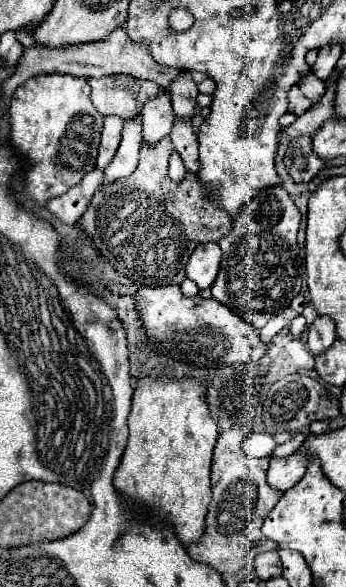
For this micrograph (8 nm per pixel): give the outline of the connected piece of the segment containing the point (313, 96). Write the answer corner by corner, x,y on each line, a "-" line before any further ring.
310,72
310,74
306,74
306,76
302,78
302,82
300,82
300,90
302,90
302,92
304,92
304,96
306,96
306,98
310,98
312,102
318,102
318,100
322,98
324,88
326,88
326,84
324,84
322,80
318,80
312,72

